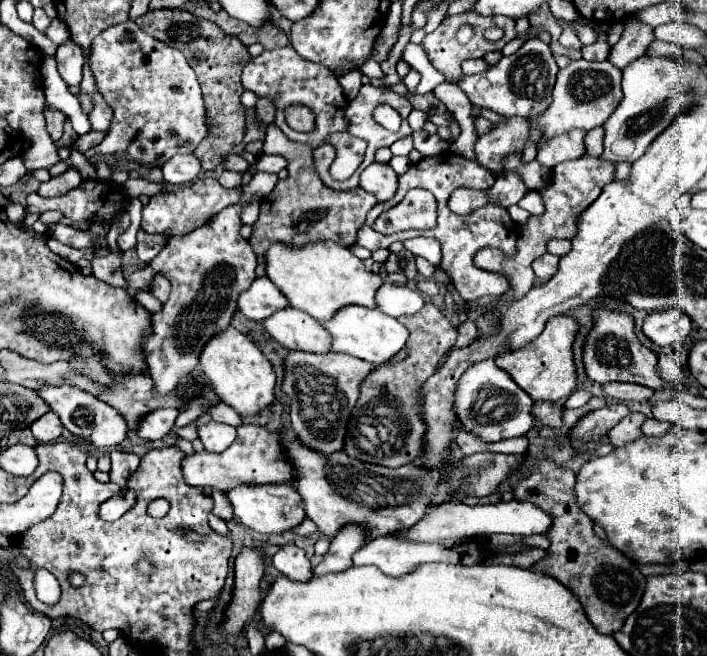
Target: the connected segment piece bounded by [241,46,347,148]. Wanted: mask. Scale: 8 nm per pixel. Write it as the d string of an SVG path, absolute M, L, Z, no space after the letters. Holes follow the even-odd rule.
M291 46L277 48L277 50L263 50L261 56L253 58L243 68L241 82L243 82L245 90L251 90L257 96L269 96L269 98L275 100L275 106L277 106L275 124L285 132L285 136L289 136L289 138L293 138L297 142L311 144L313 148L317 148L317 146L323 144L323 140L331 132L345 130L345 108L347 106L345 106L343 88L339 86L337 78L331 74L329 68L301 58ZM293 104L303 104L303 106L313 110L315 128L311 132L297 132L285 122L285 110L289 106L293 106Z

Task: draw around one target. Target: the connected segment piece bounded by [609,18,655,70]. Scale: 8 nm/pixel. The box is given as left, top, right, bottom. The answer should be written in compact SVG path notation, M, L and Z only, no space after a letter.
M637 18L625 20L625 32L621 40L611 48L609 62L623 70L637 58L641 58L647 52L647 46L653 42L653 28L637 22Z

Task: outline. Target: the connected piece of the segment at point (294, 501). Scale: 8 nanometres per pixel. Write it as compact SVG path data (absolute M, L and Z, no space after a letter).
M239 484L231 490L227 490L225 498L229 500L233 514L239 518L239 522L261 534L287 532L305 518L303 502L301 502L297 490L293 490L293 486L289 486L289 484L263 484L263 486Z

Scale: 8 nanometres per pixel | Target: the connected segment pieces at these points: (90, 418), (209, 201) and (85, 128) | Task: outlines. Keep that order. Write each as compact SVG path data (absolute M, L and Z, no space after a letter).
M43 386L41 390L37 390L37 394L49 404L49 408L61 418L61 424L75 436L87 440L89 444L93 444L95 448L113 448L117 446L127 432L127 424L123 420L123 416L113 410L111 406L107 406L105 402L97 400L95 396L79 390L79 388L71 388L71 386Z
M201 178L195 184L177 190L177 192L161 192L151 196L149 204L143 206L143 230L147 234L183 234L203 226L213 214L221 212L229 204L237 204L243 196L243 186L223 188L217 178Z
M45 56L43 58L43 66L41 66L41 74L43 74L43 84L45 88L49 88L49 96L45 100L45 110L61 110L73 124L73 130L77 134L87 134L91 130L91 124L87 120L87 116L83 114L77 98L69 92L67 84L61 80L61 76L57 74L55 68L55 58L53 56Z

